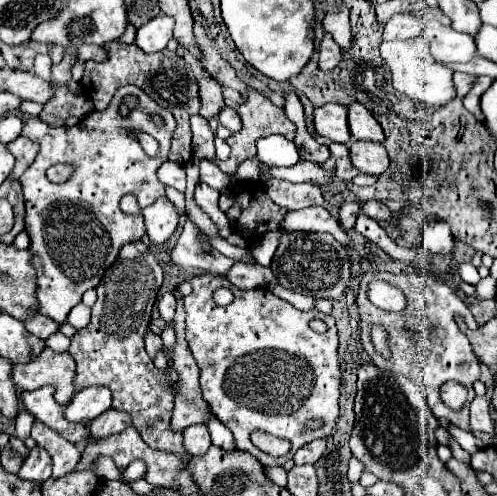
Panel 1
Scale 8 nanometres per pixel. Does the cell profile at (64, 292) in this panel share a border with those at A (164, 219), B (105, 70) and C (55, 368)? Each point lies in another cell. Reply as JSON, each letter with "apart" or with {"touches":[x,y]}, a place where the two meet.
{"A":{"touches":[144,222]},"B":{"touches":[155,102]},"C":"apart"}

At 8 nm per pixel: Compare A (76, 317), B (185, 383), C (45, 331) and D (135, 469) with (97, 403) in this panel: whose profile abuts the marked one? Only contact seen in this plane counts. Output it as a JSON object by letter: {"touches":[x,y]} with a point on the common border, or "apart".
{"A":"apart","B":"apart","C":"apart","D":"apart"}

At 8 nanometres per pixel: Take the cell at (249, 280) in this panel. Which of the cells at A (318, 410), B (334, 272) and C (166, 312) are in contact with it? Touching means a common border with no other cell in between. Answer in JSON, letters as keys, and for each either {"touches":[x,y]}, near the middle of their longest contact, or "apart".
{"A":{"touches":[241,288]},"B":{"touches":[273,274]},"C":"apart"}

